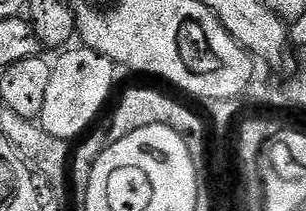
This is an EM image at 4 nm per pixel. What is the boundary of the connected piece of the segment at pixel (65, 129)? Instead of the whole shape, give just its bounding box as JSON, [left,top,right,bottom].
[37,47,117,142]

